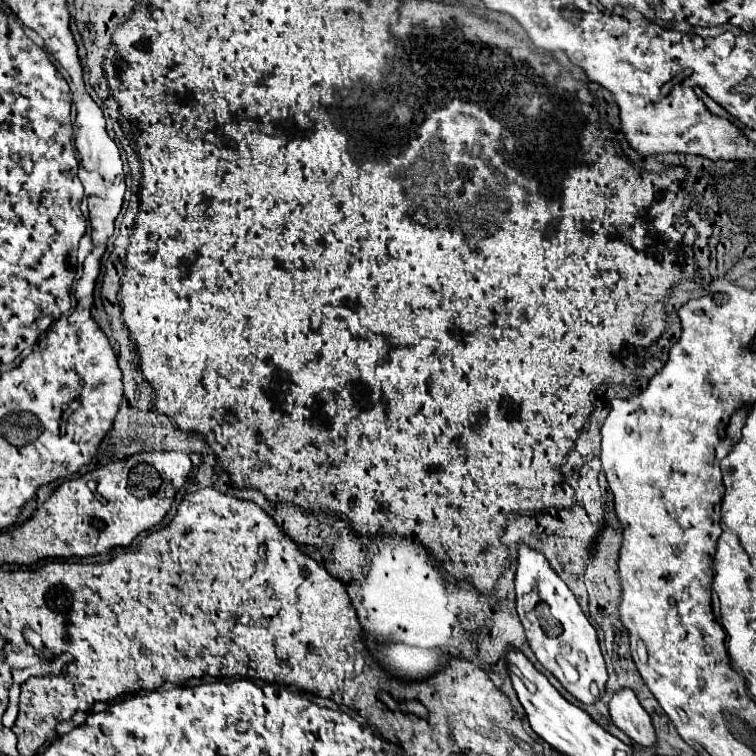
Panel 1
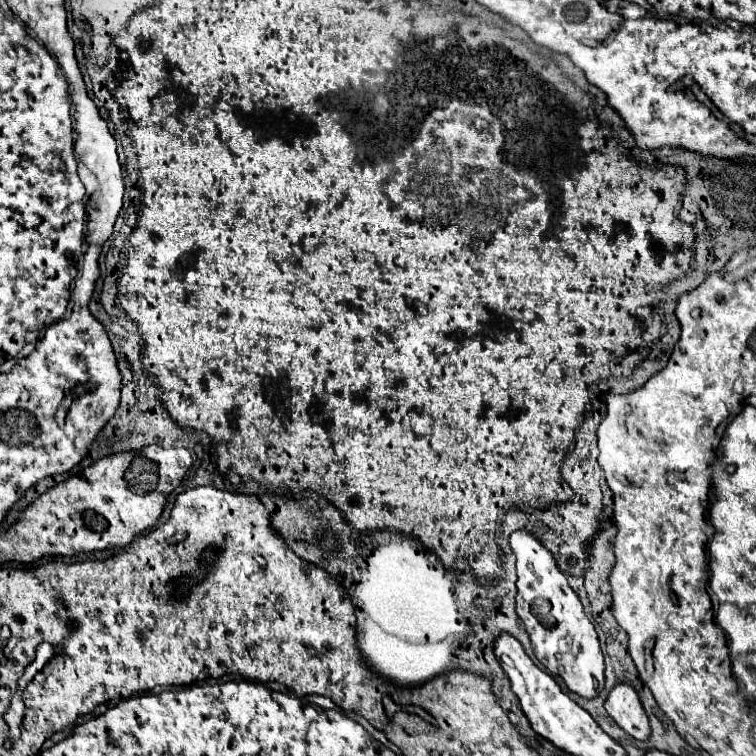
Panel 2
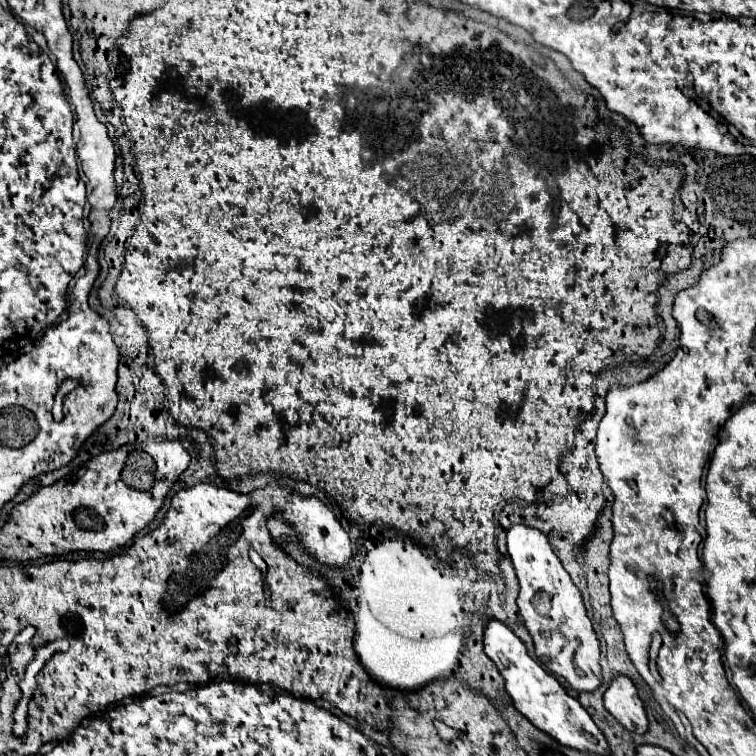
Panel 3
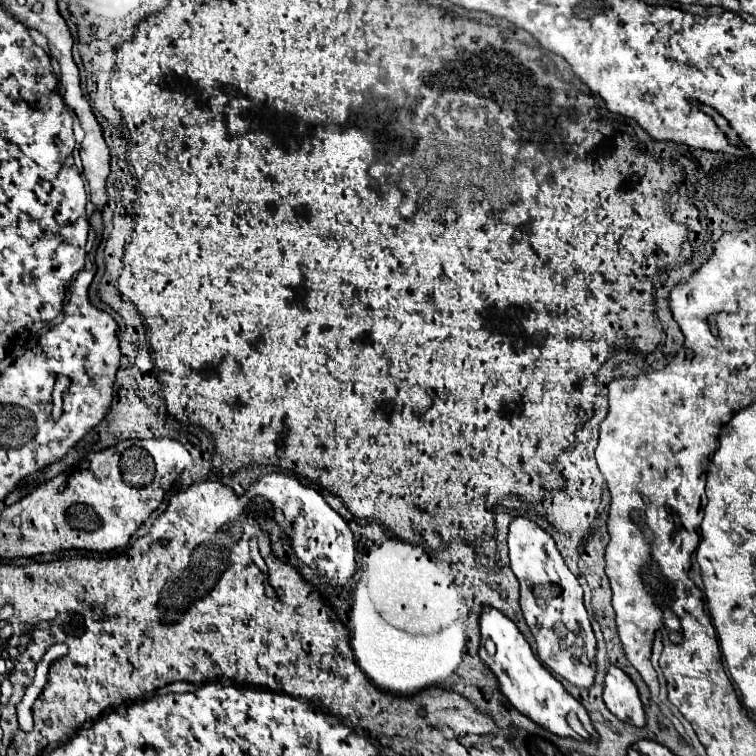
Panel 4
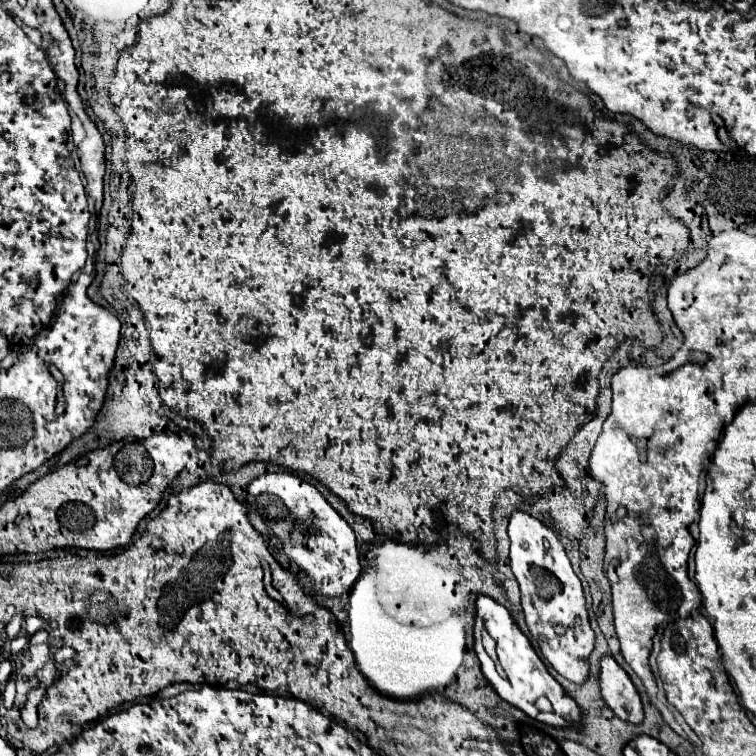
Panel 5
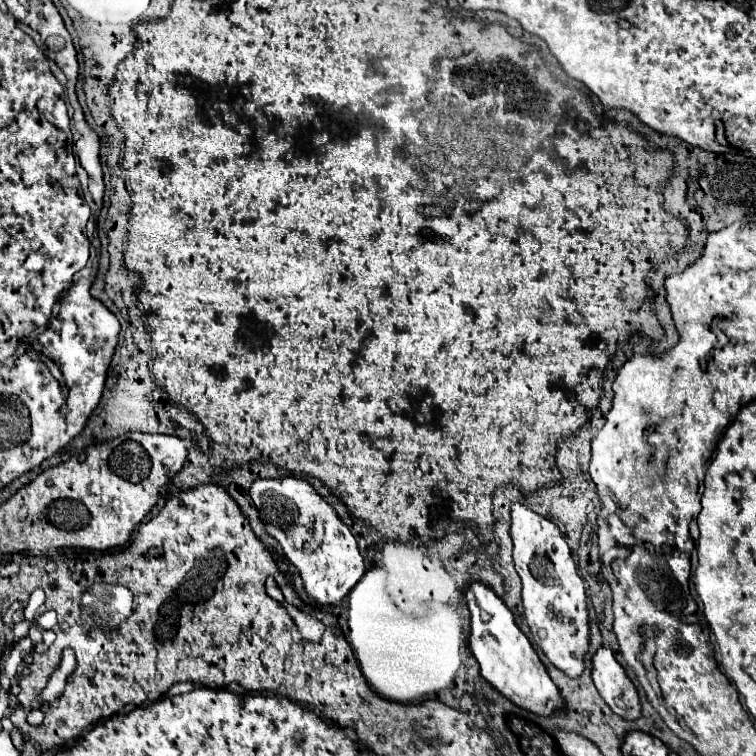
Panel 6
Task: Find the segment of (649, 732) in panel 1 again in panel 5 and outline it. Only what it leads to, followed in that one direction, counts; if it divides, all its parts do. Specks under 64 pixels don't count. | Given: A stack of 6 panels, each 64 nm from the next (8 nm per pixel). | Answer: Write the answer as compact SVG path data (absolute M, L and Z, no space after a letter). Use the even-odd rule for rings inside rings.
M604 654L600 658L600 678L598 678L602 698L604 702L612 708L612 712L632 724L642 722L644 712L642 712L642 702L640 696L630 680L630 676L624 672L624 668L618 666L618 662L610 656Z

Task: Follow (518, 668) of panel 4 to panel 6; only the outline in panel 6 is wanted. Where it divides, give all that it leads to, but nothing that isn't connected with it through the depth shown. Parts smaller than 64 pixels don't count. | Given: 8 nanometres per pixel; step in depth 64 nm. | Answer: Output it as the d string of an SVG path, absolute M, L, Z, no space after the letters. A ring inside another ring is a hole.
M474 580L462 590L464 602L470 610L470 638L468 648L474 654L474 658L480 664L482 676L500 692L518 704L524 710L530 710L540 716L548 716L554 710L562 708L564 702L558 694L558 688L550 680L544 664L540 662L536 650L528 642L528 638L522 634L522 630L516 626L512 612L506 608L506 604L494 594L494 590Z

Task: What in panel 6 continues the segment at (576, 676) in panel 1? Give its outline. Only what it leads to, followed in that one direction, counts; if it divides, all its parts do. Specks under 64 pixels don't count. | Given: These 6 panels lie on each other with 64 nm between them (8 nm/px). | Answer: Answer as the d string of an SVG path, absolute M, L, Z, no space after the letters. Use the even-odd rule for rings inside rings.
M512 502L510 536L514 542L514 566L522 578L522 600L526 622L534 634L532 638L556 668L576 678L584 670L584 654L588 652L586 582L578 574L572 552L558 526L520 502Z

